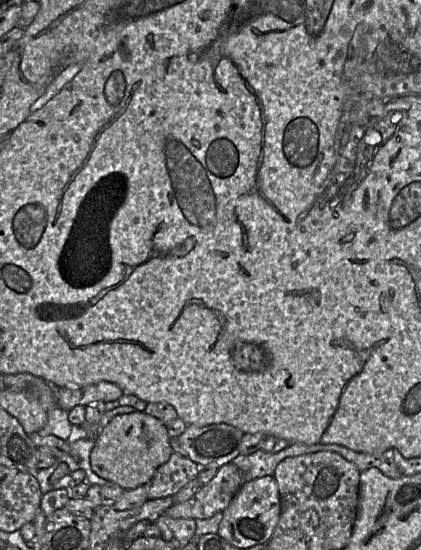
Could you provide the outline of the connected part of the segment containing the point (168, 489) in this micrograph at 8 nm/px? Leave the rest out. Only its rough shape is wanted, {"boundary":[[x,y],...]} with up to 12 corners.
{"boundary":[[173,451],[147,483],[148,499],[173,496],[199,465]]}

